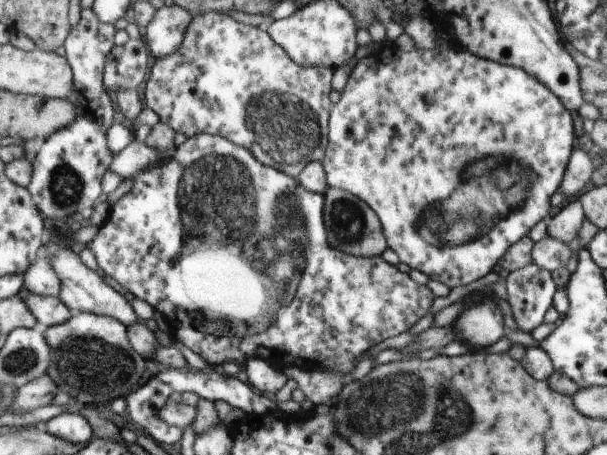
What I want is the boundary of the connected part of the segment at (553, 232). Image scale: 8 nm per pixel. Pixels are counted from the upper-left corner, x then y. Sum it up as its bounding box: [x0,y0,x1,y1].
[545,200,584,244]

